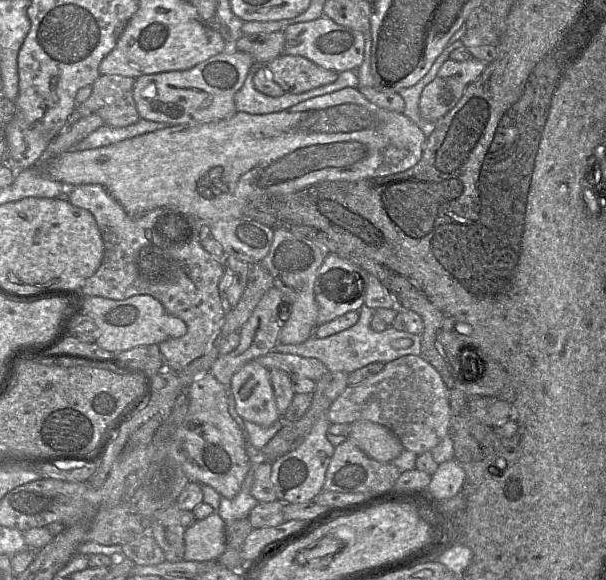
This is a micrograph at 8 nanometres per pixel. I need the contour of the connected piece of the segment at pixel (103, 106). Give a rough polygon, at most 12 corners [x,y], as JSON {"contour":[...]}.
{"contour":[[100,75],[91,95],[76,106],[114,128],[141,117],[134,78]]}

